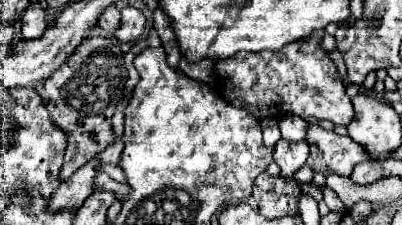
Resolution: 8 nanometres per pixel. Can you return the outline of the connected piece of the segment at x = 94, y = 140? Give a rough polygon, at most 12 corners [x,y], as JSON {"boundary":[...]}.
{"boundary":[[85,38],[35,86],[69,138],[69,178],[113,144],[121,44]]}

